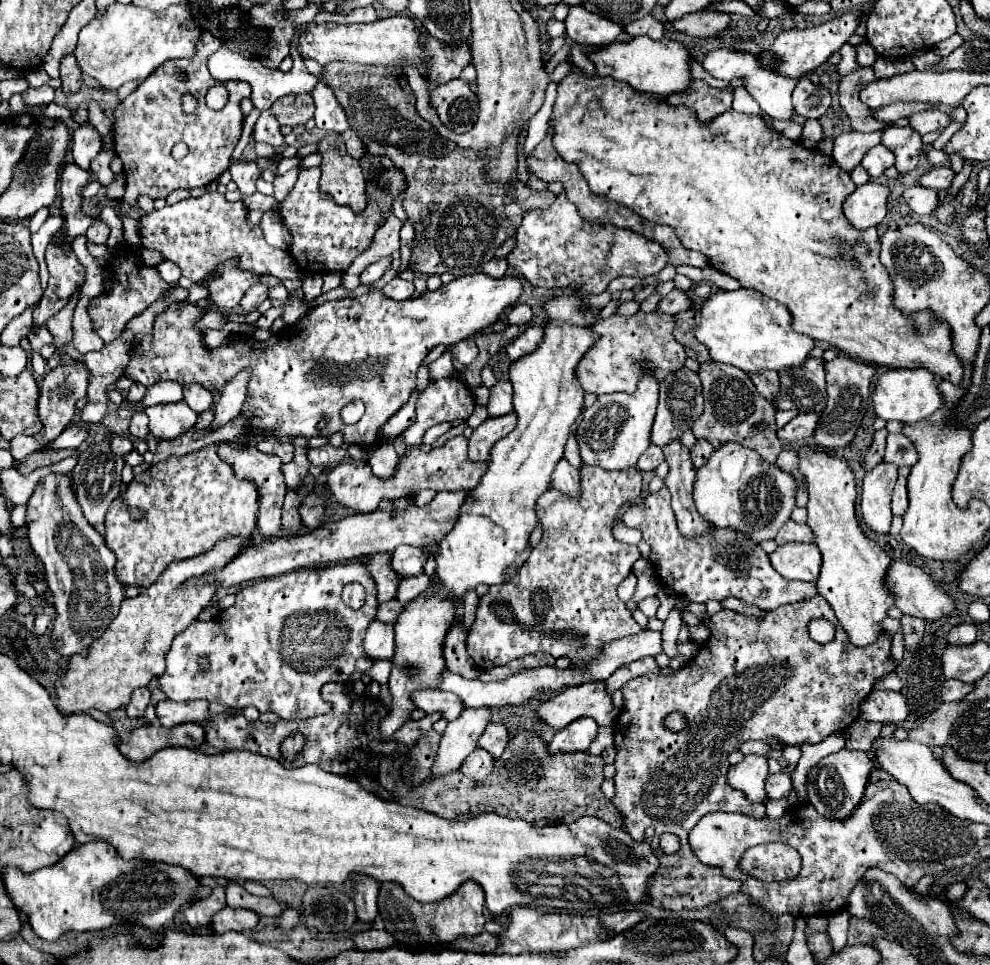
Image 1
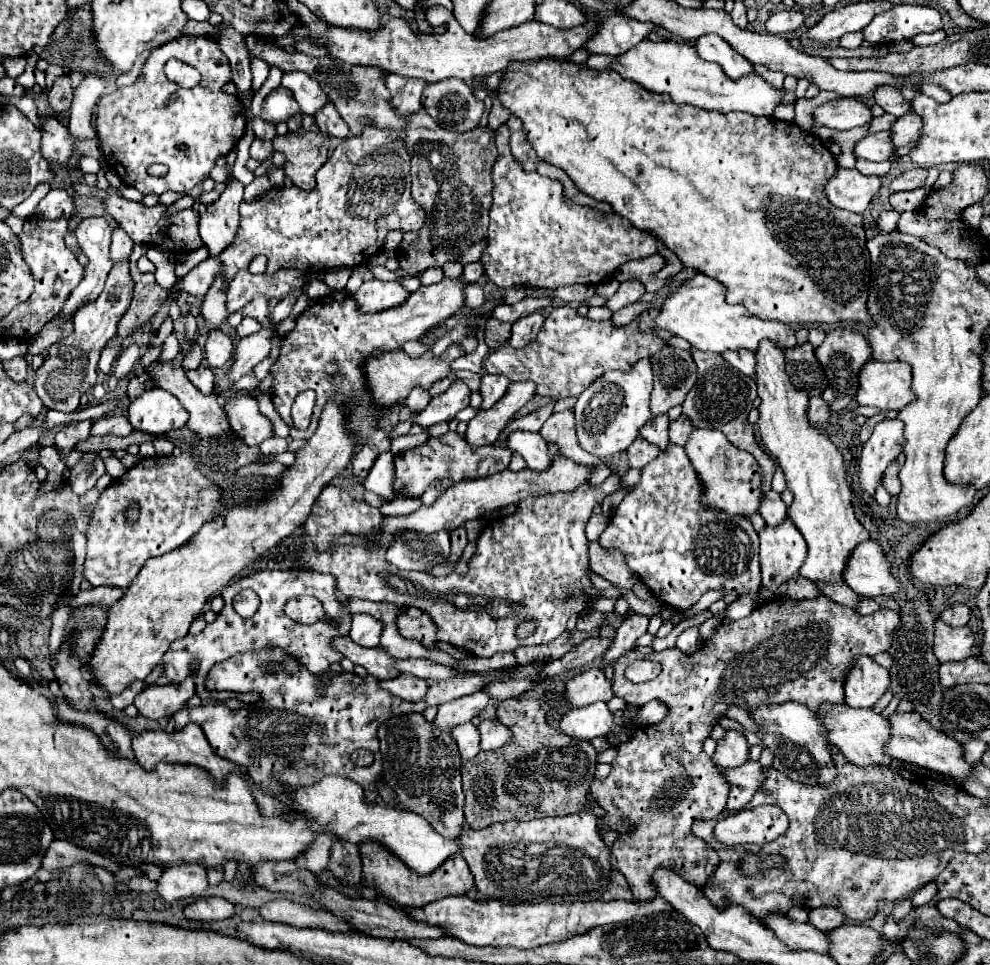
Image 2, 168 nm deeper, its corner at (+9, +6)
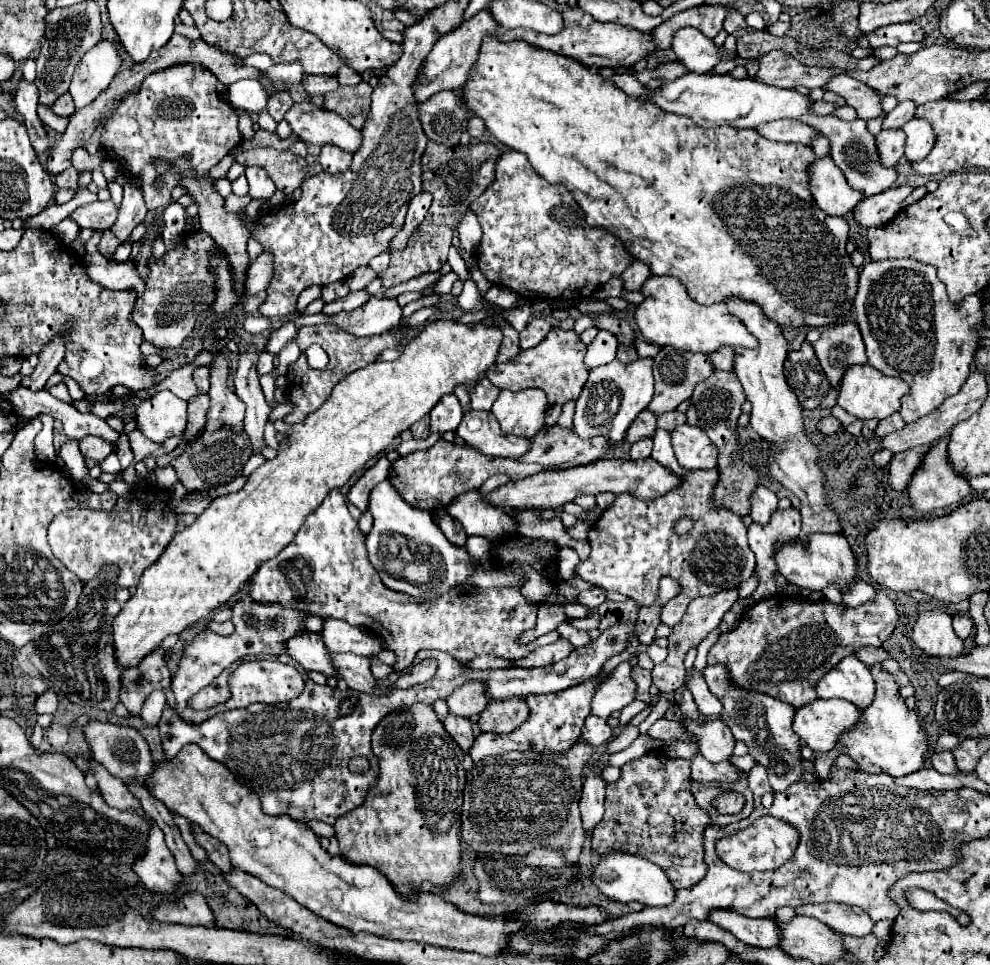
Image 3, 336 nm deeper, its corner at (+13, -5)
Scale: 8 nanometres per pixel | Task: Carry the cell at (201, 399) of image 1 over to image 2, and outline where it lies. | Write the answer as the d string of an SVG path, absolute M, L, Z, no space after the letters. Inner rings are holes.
M198 367L196 371L186 371L188 381L192 381L192 385L196 389L200 389L200 393L212 393L214 389L214 373L208 367Z

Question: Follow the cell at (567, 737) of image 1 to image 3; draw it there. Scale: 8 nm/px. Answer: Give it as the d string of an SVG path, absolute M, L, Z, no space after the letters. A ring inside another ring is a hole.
M590 714L582 726L582 740L588 742L590 746L602 746L612 738L612 728L608 726L608 722L600 716Z

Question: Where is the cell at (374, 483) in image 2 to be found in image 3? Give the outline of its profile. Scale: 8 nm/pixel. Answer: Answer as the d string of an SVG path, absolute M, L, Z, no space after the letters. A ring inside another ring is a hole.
M390 480L380 482L372 494L370 494L370 508L374 516L374 526L370 534L366 536L366 548L368 548L368 560L380 574L386 588L392 588L394 592L404 592L414 598L422 600L434 600L436 596L442 596L444 592L452 590L454 586L466 584L466 580L482 568L484 572L492 572L498 568L498 564L492 560L492 556L486 552L480 560L474 560L466 548L460 548L442 534L442 530L434 524L432 514L412 508L390 484ZM422 568L422 574L416 574L414 570Z

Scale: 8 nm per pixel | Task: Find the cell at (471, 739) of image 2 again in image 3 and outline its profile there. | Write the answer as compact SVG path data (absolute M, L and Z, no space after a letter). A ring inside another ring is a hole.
M448 714L446 720L444 720L444 726L448 730L448 734L460 744L460 748L464 752L470 750L472 742L474 742L474 734L472 734L472 724L468 718L462 718L462 716L452 716Z

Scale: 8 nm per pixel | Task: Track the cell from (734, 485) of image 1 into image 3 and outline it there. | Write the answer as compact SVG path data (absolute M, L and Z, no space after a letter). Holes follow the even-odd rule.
M682 424L672 430L672 448L678 464L686 470L698 470L698 468L716 468L718 450L708 440L702 428Z

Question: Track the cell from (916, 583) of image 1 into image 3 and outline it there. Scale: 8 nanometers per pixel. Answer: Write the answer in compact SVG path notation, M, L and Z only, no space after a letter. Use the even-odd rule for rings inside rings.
M812 534L806 542L784 542L776 548L776 566L790 584L806 590L824 590L830 582L838 582L840 590L848 590L856 578L856 558L842 534Z

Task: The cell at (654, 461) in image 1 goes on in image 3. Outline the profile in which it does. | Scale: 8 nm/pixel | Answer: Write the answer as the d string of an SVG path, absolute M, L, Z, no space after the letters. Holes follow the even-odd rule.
M638 440L636 444L632 444L630 448L630 458L632 460L640 460L640 458L648 458L652 452L652 440Z

